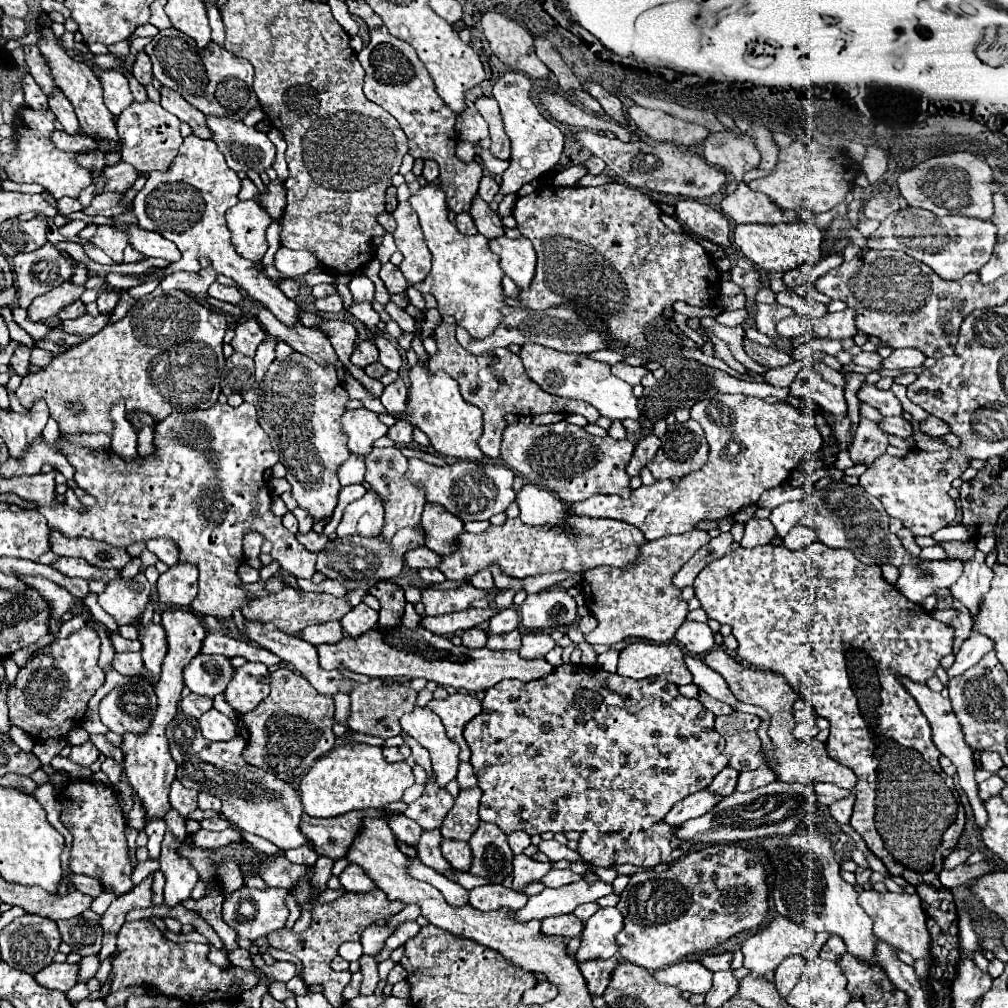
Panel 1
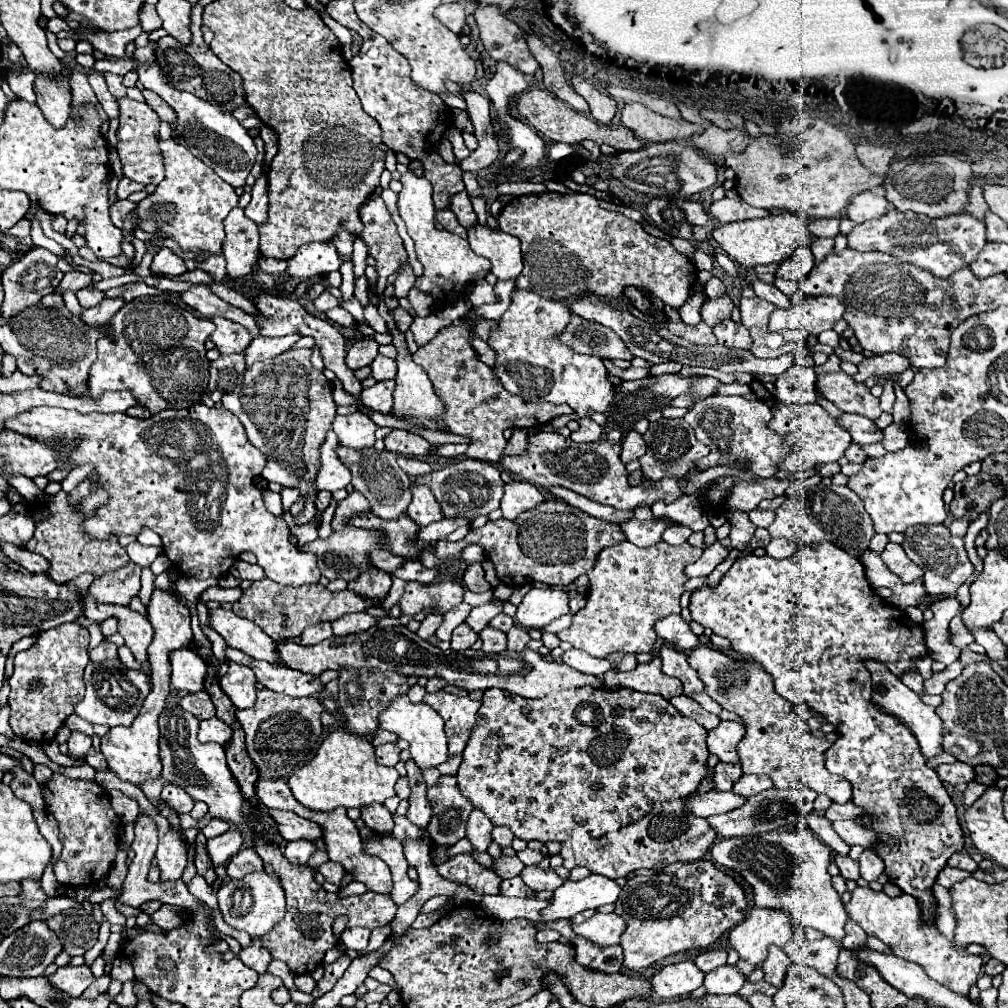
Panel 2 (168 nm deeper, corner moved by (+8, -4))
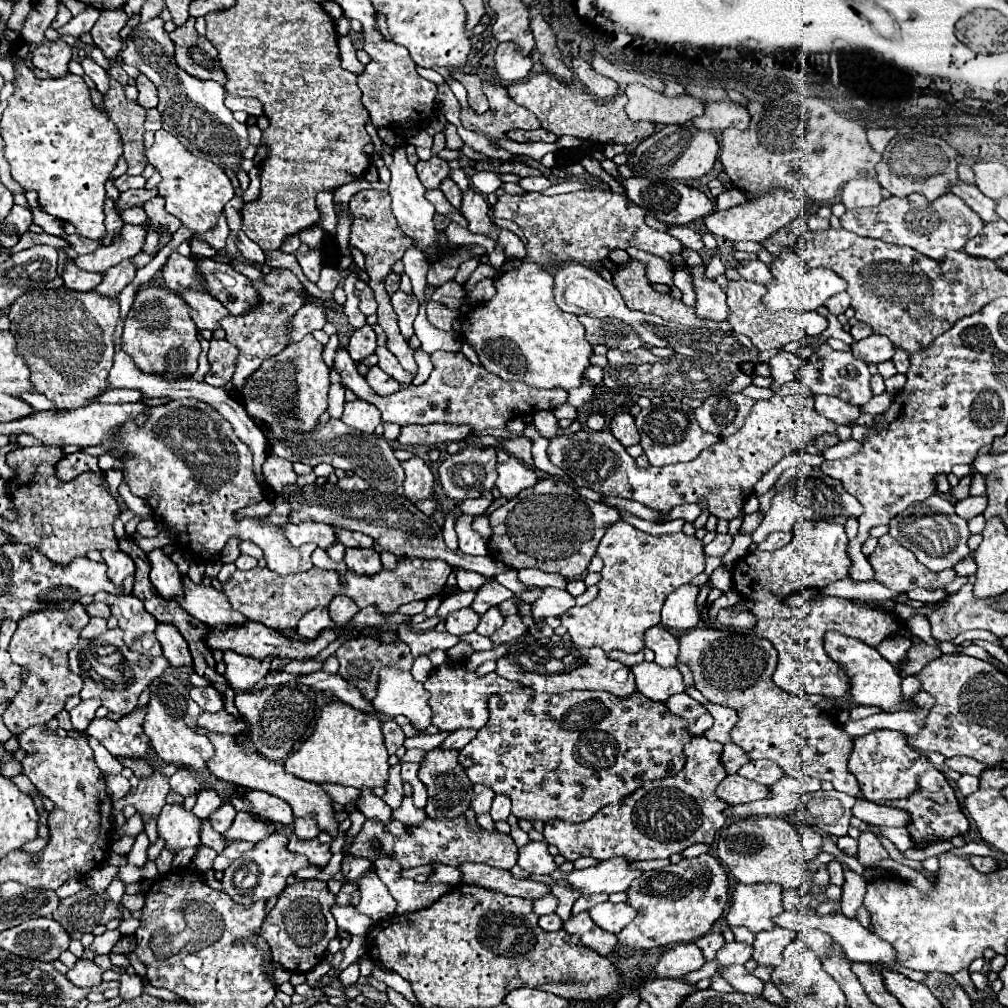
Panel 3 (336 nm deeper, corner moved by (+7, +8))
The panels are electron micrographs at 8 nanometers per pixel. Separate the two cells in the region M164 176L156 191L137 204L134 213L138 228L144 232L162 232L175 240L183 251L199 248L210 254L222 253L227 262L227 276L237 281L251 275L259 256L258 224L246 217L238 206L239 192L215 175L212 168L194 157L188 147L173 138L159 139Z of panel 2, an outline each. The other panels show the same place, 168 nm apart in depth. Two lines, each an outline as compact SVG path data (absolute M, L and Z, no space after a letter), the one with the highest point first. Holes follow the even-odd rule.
M173 138L159 139L164 176L156 191L137 204L134 213L138 228L144 232L162 232L175 240L183 251L199 248L219 254L226 237L224 219L238 205L239 192L215 175L212 168L194 157L188 147Z
M236 206L224 219L226 237L221 253L227 262L227 276L237 281L251 275L259 256L258 224L246 217L243 208Z

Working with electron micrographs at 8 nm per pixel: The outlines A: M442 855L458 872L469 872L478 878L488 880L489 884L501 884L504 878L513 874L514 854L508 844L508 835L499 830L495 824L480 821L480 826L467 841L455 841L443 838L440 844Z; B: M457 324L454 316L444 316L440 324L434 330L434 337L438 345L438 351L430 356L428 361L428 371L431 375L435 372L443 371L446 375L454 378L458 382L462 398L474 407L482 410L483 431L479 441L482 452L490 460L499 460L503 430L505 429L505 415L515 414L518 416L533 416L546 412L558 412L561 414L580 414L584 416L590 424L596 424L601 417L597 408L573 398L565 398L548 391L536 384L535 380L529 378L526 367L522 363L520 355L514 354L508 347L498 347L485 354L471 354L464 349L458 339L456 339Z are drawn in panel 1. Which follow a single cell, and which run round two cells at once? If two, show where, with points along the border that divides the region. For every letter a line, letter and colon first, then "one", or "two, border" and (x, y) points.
A: two, border (467, 841), (470, 848), (468, 871)
B: one

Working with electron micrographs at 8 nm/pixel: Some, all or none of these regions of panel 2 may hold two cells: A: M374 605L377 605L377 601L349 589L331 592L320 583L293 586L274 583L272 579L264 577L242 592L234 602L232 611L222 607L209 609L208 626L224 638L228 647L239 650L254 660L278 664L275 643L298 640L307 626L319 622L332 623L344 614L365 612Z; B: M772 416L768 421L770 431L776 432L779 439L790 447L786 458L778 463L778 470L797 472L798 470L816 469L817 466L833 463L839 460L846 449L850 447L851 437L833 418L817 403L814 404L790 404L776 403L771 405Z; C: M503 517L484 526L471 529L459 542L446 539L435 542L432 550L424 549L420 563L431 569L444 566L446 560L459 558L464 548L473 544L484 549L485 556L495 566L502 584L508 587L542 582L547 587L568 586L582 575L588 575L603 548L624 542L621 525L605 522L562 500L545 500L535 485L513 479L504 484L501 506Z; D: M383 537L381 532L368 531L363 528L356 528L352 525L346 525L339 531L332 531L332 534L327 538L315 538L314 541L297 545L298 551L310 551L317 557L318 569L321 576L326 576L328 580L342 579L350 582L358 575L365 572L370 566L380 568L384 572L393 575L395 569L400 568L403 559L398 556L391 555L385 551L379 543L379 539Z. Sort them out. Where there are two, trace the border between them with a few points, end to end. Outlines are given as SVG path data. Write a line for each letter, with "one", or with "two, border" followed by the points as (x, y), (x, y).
A: two, border (232, 611), (241, 617), (246, 617), (253, 621), (275, 642)
B: one
C: two, border (544, 500), (533, 507), (525, 509), (513, 519), (502, 517)
D: two, border (381, 548), (372, 548), (366, 554), (371, 565)

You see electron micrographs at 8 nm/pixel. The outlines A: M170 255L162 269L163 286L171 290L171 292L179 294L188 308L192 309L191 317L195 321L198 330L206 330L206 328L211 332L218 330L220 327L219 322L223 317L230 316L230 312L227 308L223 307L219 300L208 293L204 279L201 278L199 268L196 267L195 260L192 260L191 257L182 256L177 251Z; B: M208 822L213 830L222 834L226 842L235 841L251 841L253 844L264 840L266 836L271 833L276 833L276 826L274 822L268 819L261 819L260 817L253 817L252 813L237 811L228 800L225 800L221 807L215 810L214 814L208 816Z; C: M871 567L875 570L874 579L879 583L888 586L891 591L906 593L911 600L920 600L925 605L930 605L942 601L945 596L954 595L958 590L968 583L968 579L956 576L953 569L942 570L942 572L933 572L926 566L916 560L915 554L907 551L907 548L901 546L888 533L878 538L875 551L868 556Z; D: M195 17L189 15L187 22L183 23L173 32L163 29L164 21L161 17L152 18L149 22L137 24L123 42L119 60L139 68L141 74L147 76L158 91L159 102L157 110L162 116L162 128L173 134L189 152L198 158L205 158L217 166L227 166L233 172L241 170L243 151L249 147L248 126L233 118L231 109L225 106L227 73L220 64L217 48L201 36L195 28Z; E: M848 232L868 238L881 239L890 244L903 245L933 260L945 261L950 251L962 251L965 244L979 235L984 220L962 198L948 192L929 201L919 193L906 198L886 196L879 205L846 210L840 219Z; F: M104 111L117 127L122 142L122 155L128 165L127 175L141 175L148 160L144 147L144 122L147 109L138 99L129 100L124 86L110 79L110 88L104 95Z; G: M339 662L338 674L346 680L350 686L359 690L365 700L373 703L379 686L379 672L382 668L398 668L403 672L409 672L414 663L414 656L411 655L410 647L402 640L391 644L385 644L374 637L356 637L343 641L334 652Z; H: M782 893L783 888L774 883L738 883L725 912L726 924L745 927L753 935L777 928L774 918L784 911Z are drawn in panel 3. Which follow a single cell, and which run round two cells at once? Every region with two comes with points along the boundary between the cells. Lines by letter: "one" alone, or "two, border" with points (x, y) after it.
A: two, border (207, 293), (199, 290), (185, 291), (180, 295)
B: two, border (238, 811), (231, 823), (222, 835)
C: two, border (906, 593), (913, 588), (926, 587), (941, 588), (947, 594)
D: two, border (169, 34), (175, 62), (184, 71), (202, 80), (212, 79), (224, 86)
E: one
F: one
G: one
H: one

